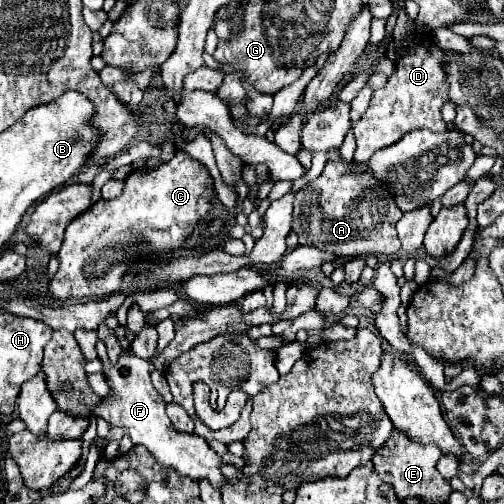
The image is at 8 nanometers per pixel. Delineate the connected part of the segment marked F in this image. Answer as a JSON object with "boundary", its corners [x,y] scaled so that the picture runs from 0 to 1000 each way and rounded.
{"boundary":[[[194,675],[190,696],[198,714],[206,718],[206,750],[214,766],[222,770],[222,786],[210,786],[202,802],[187,813],[190,825],[202,825],[226,845],[246,845],[254,853],[254,865],[266,881],[290,885],[298,905],[329,933],[345,933],[357,944],[373,944],[389,956],[413,952],[421,968],[437,972],[440,960],[452,952],[440,940],[440,909],[413,885],[409,873],[401,873],[393,861],[365,861],[349,857],[337,829],[329,825],[329,798],[325,790],[306,774],[298,758],[298,718],[282,714],[266,702],[242,702],[234,722],[222,726],[210,706],[210,687],[206,679]]]}

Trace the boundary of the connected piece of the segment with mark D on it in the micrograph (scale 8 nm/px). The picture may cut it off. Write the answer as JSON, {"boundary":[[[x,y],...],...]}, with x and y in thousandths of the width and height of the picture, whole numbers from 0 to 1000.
{"boundary":[[[869,83],[829,87],[821,99],[810,99],[786,123],[786,135],[770,163],[742,179],[730,218],[702,250],[706,270],[706,302],[702,317],[722,321],[738,310],[738,302],[790,282],[806,262],[849,254],[857,262],[885,258],[885,242],[877,238],[877,210],[893,198],[889,194],[889,167],[885,167],[885,107],[889,99],[873,95]]]}

